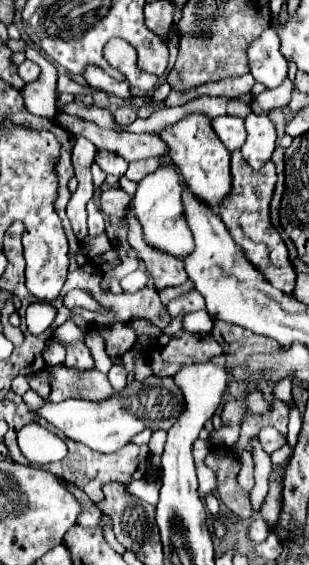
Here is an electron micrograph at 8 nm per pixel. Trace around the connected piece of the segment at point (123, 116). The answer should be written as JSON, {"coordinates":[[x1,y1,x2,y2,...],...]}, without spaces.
{"coordinates":[[127,106,117,108,117,112,115,112,115,120,117,120,119,124,131,124,135,118,137,118,135,110,133,110,133,108,127,108]]}

